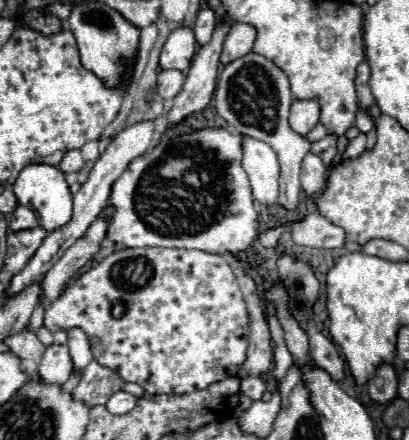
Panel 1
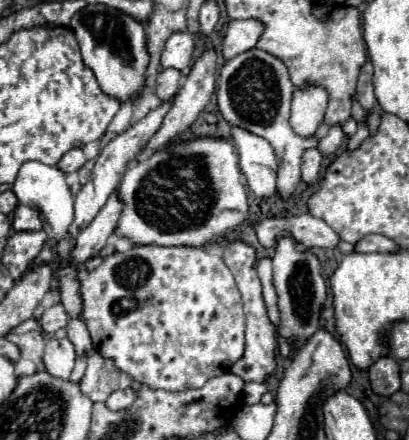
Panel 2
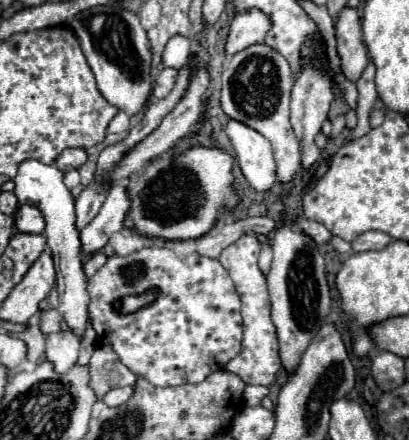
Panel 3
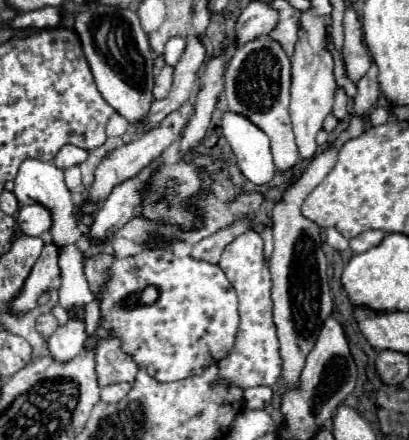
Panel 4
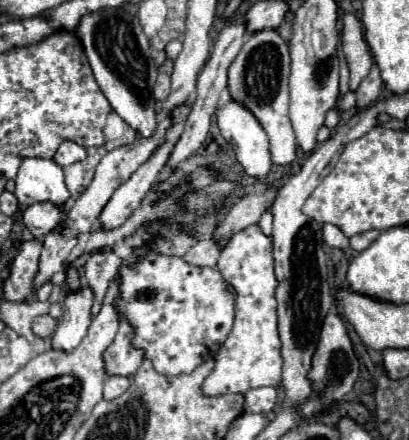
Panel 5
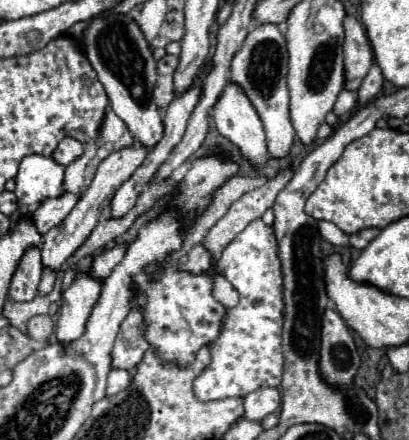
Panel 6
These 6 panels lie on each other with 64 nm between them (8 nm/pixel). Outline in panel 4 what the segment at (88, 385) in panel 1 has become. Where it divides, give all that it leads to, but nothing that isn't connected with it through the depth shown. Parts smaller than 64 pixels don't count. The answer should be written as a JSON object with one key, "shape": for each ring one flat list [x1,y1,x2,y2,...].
{"shape":[[112,338,100,344,96,350,96,372,100,386,114,382,134,382,138,364,122,350,120,338]]}

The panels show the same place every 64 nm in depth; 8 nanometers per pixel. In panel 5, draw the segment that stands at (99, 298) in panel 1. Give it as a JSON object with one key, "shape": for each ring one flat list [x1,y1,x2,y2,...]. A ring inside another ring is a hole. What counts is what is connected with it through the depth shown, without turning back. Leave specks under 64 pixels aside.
{"shape":[[148,252,136,266,120,266,120,298,116,308,122,318,126,318,136,328,134,344,146,350,146,358,152,360,160,374,176,376,192,372,204,356,212,356,216,348,226,340,234,322,234,296,226,290,226,280,214,268,196,268,178,256,164,256],[38,316,34,322,32,322,32,332,38,336,38,338,50,338,54,328,56,328,58,322,54,322,52,316]]}

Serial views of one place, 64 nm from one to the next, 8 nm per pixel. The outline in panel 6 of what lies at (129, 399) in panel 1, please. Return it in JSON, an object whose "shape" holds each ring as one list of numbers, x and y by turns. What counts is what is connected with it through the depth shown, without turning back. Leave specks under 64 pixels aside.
{"shape":[[114,368,114,370,108,374,108,388,106,388,106,394,112,396,112,394,116,394,116,392,122,392,128,384,130,384,130,374,128,374,126,370]]}

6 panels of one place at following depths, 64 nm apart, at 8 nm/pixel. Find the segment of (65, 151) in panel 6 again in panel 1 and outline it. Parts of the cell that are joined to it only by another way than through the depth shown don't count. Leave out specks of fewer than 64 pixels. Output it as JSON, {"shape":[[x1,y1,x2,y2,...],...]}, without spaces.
{"shape":[[68,150,58,168,62,172,78,172,82,166,84,166,84,158,82,158,80,150]]}

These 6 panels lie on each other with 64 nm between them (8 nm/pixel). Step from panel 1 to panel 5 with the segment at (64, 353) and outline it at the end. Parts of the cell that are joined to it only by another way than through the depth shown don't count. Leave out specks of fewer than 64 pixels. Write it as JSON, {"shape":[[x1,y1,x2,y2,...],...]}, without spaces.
{"shape":[[84,286,84,292,74,292,74,300,64,300,64,316,52,338,52,348,72,352,86,336,90,324,90,310,94,304,94,290]]}

